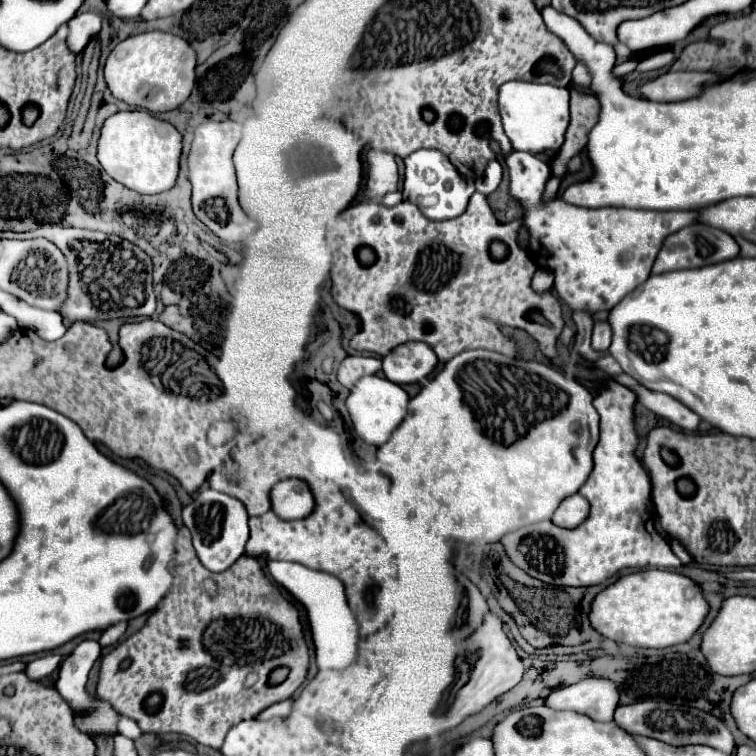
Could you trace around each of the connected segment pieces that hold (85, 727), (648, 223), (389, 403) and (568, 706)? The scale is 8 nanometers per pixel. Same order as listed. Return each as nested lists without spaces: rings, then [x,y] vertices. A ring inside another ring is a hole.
[[[84,640],[80,642],[74,652],[70,656],[66,656],[60,664],[60,672],[58,672],[58,680],[56,680],[56,690],[62,694],[62,698],[70,704],[70,708],[74,710],[74,722],[76,726],[84,732],[84,734],[116,734],[116,722],[118,722],[118,712],[112,710],[112,706],[108,706],[108,702],[104,700],[94,700],[88,696],[86,692],[86,680],[88,680],[88,672],[94,666],[94,662],[98,660],[98,656],[102,654],[102,648],[98,642],[94,640]]]
[[[510,152],[506,156],[508,172],[510,172],[510,194],[522,204],[524,208],[524,224],[530,232],[530,256],[536,260],[540,268],[550,268],[556,278],[556,292],[558,296],[572,308],[572,310],[586,310],[586,312],[600,312],[612,310],[624,294],[632,292],[640,282],[650,276],[652,262],[668,234],[692,224],[698,220],[696,212],[656,212],[656,210],[632,210],[632,208],[574,208],[560,198],[544,204],[542,192],[544,184],[550,178],[548,162],[538,160],[530,152]]]
[[[364,376],[360,378],[354,388],[350,390],[350,396],[346,400],[346,408],[350,412],[352,424],[356,434],[374,446],[382,446],[388,442],[392,432],[400,426],[400,422],[406,416],[406,406],[408,406],[408,394],[394,382],[380,378],[380,376]]]
[[[589,677],[578,684],[556,688],[548,704],[554,710],[574,710],[598,722],[610,722],[618,706],[618,688],[612,680]]]

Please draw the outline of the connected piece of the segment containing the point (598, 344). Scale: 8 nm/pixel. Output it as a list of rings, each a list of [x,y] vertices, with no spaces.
[[[596,322],[592,330],[592,348],[594,350],[608,350],[612,340],[612,328],[608,322]]]

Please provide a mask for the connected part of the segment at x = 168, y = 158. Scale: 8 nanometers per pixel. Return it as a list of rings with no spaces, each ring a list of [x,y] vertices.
[[[146,110],[116,112],[102,126],[98,142],[98,160],[102,168],[116,180],[140,194],[158,194],[174,186],[180,170],[182,134],[164,120],[154,118]]]

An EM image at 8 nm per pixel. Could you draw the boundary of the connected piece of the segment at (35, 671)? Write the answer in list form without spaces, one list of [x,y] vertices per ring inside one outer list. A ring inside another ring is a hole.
[[[48,654],[48,656],[40,656],[36,660],[32,660],[28,666],[26,666],[26,674],[30,680],[40,680],[40,678],[46,678],[50,672],[54,672],[60,664],[60,656],[58,654]]]

